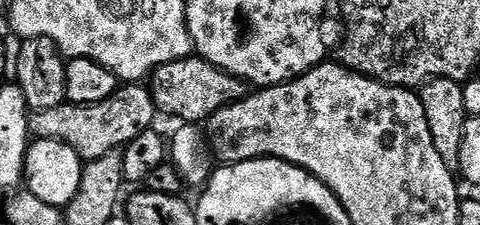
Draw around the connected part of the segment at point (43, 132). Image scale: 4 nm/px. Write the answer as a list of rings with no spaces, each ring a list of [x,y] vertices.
[[[128,83],[117,88],[110,99],[97,105],[65,103],[49,109],[38,109],[28,114],[28,132],[37,141],[66,143],[75,151],[81,162],[102,159],[106,151],[123,150],[142,130],[151,128],[158,110],[151,92],[141,84]]]

